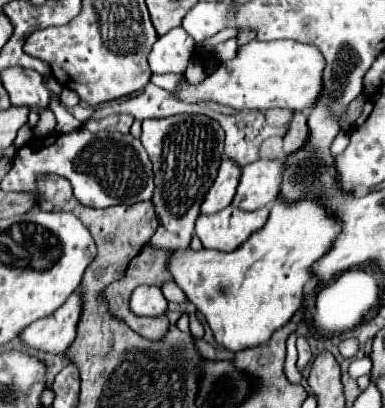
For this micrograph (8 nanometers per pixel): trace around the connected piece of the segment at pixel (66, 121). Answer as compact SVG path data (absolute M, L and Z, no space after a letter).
M58 97L52 98L49 108L54 112L57 125L55 131L57 133L67 133L81 127L82 123L74 118L67 109L61 105Z

